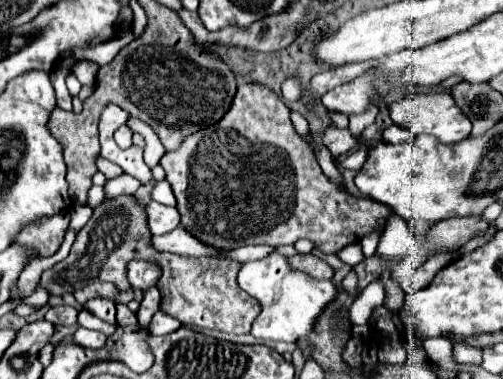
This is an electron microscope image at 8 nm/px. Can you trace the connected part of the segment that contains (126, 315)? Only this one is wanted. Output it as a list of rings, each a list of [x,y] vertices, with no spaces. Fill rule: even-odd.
[[[116,304],[116,322],[118,322],[118,326],[122,326],[122,324],[138,324],[136,322],[136,314],[126,306],[126,304]]]

